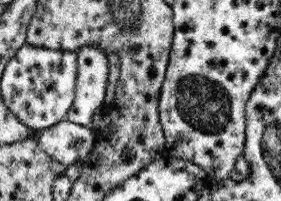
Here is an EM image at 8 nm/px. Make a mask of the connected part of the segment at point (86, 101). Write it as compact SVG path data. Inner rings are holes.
M83 47L77 54L78 76L74 101L64 119L86 126L93 123L97 109L104 107L107 54L98 47Z

